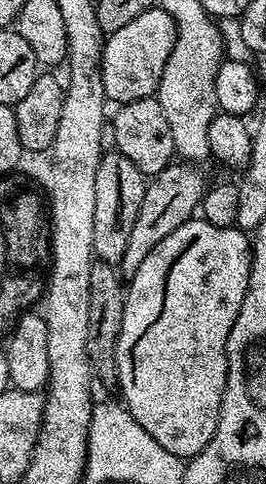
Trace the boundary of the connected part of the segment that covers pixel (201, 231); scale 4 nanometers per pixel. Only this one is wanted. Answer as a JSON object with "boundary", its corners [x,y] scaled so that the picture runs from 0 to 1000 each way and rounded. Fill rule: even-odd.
{"boundary":[[[699,463],[658,471],[658,479],[643,488],[628,488],[620,500],[598,502],[590,514],[568,521],[568,529],[553,537],[538,537],[523,562],[508,562],[508,570],[492,579],[500,601],[489,597],[470,610],[470,651],[462,653],[459,684],[444,694],[432,787],[440,798],[455,795],[455,806],[470,812],[462,837],[485,855],[508,860],[508,868],[523,868],[523,876],[538,876],[538,884],[553,884],[553,893],[568,893],[568,901],[583,901],[583,909],[598,909],[598,917],[613,917],[613,926],[628,934],[643,934],[688,950],[729,946],[741,934],[771,924],[774,913],[793,909],[801,890],[823,876],[831,810],[853,793],[853,769],[861,767],[861,746],[846,733],[853,694],[861,680],[883,669],[891,636],[914,628],[921,618],[921,585],[929,581],[925,486],[898,479],[887,467],[726,465]]]}

